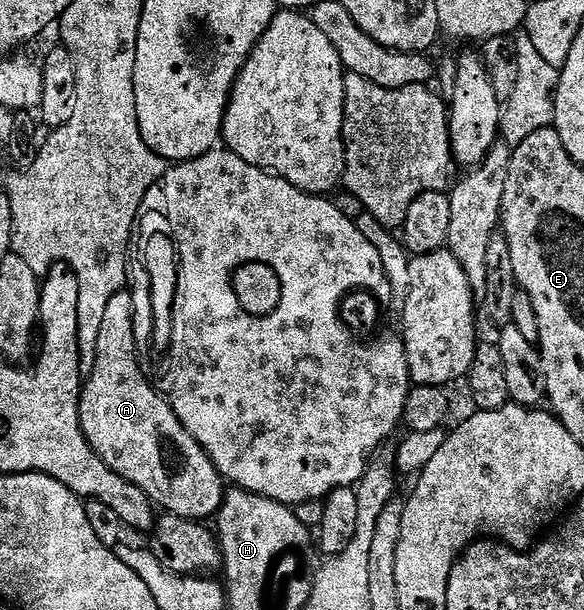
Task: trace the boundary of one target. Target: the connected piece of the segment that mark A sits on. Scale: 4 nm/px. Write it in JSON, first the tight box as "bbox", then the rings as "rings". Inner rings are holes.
{"bbox":[80,289,227,520],"rings":[[[129,289],[116,292],[104,312],[95,367],[82,388],[80,424],[100,460],[112,472],[143,490],[155,507],[165,513],[210,520],[222,507],[222,497],[227,491],[222,475],[204,448],[196,444],[192,432],[180,424],[169,401],[150,387],[138,363],[138,330],[134,327],[134,298]]]}

